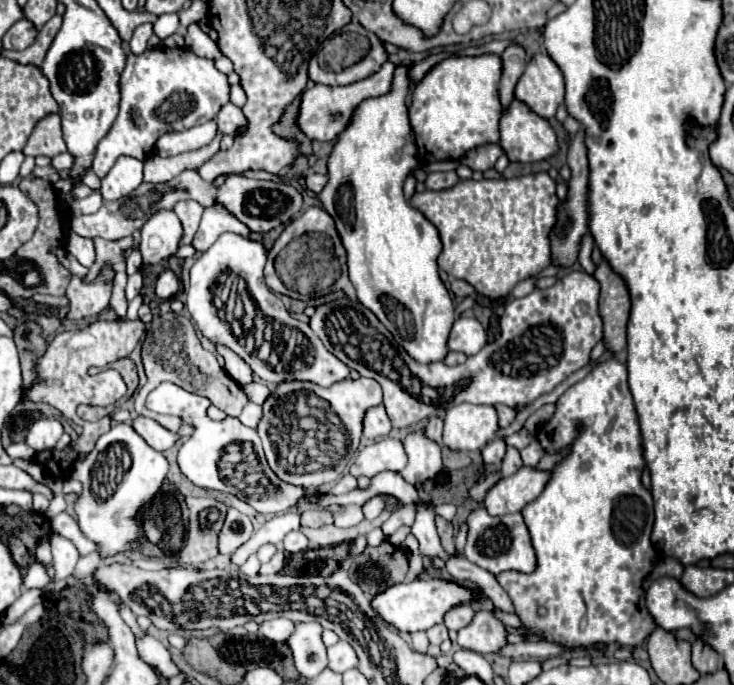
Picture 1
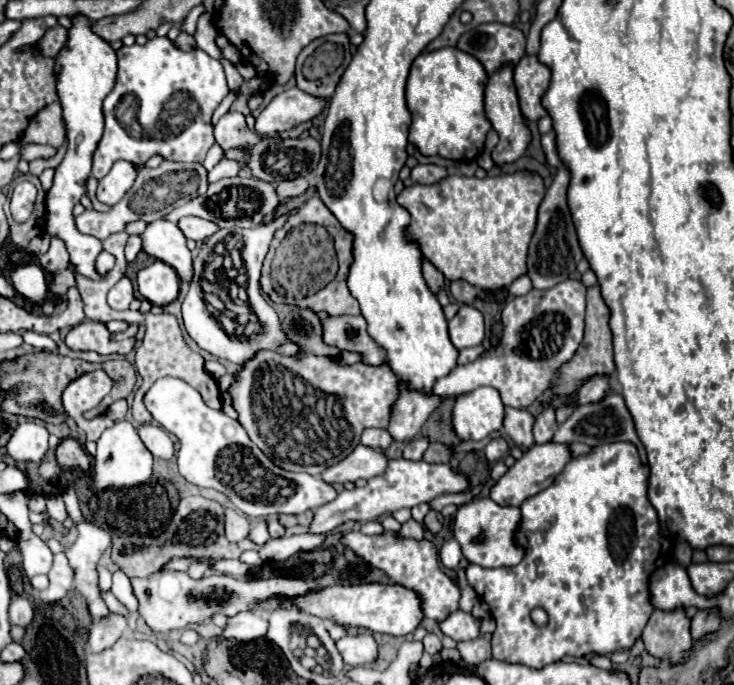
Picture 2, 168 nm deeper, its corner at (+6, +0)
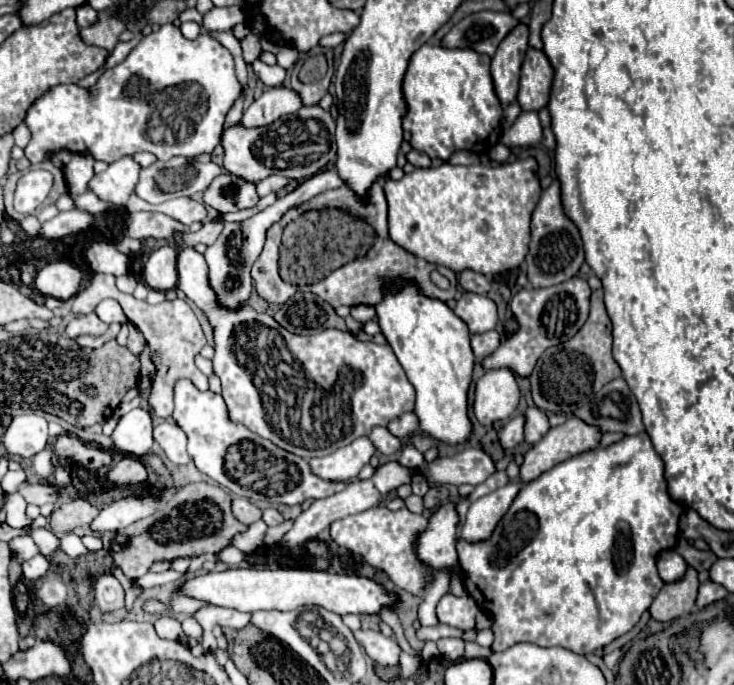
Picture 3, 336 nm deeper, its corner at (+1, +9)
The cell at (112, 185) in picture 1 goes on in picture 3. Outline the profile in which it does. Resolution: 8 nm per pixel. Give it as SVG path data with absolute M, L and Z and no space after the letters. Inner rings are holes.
M123 156L109 164L109 168L101 174L95 174L93 180L89 182L89 188L107 202L113 204L125 204L127 198L133 192L133 186L137 184L141 166L131 158Z

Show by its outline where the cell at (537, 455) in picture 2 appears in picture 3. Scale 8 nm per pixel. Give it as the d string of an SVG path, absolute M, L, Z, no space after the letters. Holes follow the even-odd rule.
M569 416L565 424L551 428L527 454L519 468L519 478L523 484L539 478L543 472L551 470L555 464L577 456L585 450L593 450L599 446L599 430L593 426L585 426L585 422L577 422L577 418Z

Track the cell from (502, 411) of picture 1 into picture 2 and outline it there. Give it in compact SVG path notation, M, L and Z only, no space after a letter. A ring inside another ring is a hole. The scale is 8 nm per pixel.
M506 407L504 431L510 435L510 439L520 449L530 449L536 443L534 435L532 435L532 425L534 425L534 415L532 413L528 413L526 409Z

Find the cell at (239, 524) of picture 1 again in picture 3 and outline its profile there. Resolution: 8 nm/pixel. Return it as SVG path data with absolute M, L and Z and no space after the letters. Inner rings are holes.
M233 498L233 516L241 524L249 526L261 518L261 510L253 502L249 502L247 498Z

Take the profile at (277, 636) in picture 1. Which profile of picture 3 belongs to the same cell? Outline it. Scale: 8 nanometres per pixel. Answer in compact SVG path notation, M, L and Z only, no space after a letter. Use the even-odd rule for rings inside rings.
M211 606L211 608L203 608L199 612L195 612L195 618L199 620L199 624L205 630L213 630L215 626L221 628L235 628L235 630L243 630L251 624L251 614L247 612L239 612L233 608L221 608L221 606Z

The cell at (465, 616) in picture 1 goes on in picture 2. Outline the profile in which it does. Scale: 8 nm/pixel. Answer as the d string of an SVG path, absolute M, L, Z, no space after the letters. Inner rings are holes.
M348 531L340 537L340 543L346 549L354 551L360 559L370 563L372 567L384 571L392 583L398 583L402 587L416 591L420 595L420 605L422 605L424 617L430 617L434 621L442 621L458 609L460 589L440 569L438 549L432 541L428 541L428 539L416 541L410 537L400 537L398 533L390 533L390 531L384 531L378 535L364 535L360 531Z

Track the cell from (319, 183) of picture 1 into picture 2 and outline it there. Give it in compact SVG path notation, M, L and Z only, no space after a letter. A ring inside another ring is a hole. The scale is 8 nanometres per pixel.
M296 177L292 181L282 181L276 185L276 193L280 201L294 197L294 195L302 195L306 189L308 189L308 181L304 177Z

